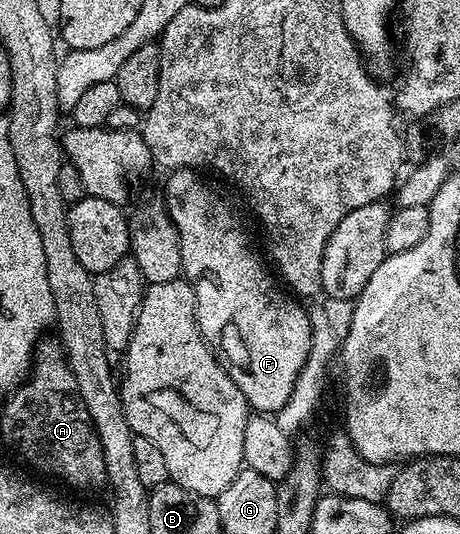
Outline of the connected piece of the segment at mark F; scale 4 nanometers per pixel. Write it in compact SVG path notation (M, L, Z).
M177 168L168 176L165 203L179 232L182 275L195 288L199 331L245 394L248 405L259 414L277 413L289 402L309 358L308 309L303 309L299 305L302 303L281 287L265 256L263 261L262 254L251 245L234 210L203 184L198 171Z

